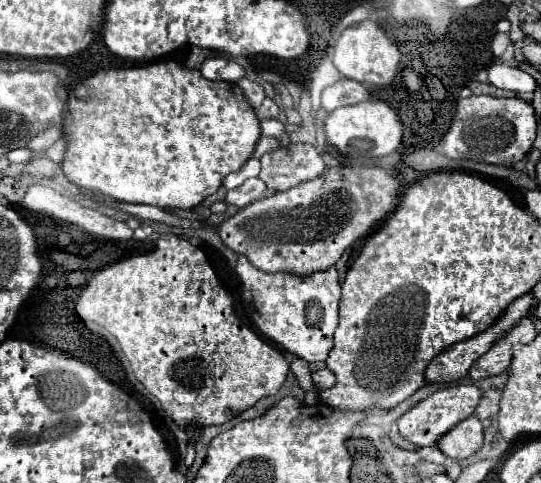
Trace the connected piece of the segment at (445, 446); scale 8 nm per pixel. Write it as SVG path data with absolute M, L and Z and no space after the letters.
M477 417L461 421L439 441L439 449L451 459L467 459L479 451L483 443L483 425Z

